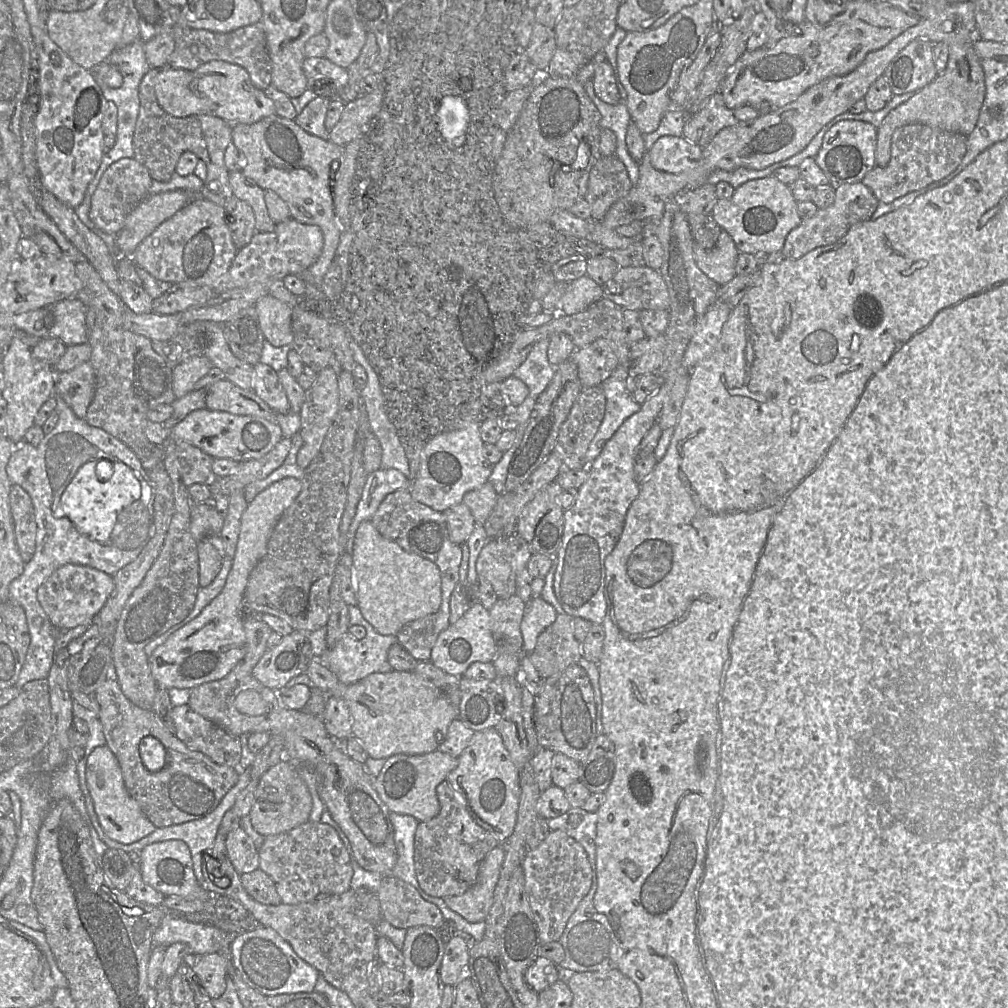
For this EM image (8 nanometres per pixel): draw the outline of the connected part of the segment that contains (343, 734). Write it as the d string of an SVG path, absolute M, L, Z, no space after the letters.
M329 697L322 720L331 737L347 740L352 736L353 717L346 702L337 697Z

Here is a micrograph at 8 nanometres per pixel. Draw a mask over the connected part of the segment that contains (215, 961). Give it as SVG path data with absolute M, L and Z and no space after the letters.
M213 953L200 956L192 967L199 987L210 999L220 998L224 994L229 965L225 955Z

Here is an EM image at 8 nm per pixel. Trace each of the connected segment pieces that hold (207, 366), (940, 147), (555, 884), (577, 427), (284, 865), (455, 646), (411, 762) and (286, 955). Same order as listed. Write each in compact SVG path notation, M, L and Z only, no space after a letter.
M193 356L172 369L173 391L181 398L194 390L195 383L213 367L210 360L203 356Z
M912 123L897 128L891 140L890 161L884 167L876 166L861 180L884 203L890 203L909 192L919 190L950 175L961 163L967 151L967 137L922 123Z
M561 830L550 831L534 849L527 850L521 867L530 908L542 944L558 941L592 882L591 866L584 848Z
M601 385L585 388L574 402L567 419L561 426L554 450L568 469L588 469L587 451L605 415L606 396Z
M308 821L290 831L265 837L259 849L259 868L272 878L282 903L288 905L311 902L317 897L342 894L351 889L353 877L350 856L337 831L322 822Z
M472 601L466 613L439 634L430 661L444 672L461 678L472 663L492 663L496 655L497 641L491 630L490 612L479 601Z
M438 749L422 755L396 754L386 759L381 772L373 779L374 788L390 812L413 816L419 822L429 821L440 810L436 788L457 765L458 758Z
M266 927L238 935L230 945L230 960L242 980L265 997L315 992L319 971L302 960L276 931Z

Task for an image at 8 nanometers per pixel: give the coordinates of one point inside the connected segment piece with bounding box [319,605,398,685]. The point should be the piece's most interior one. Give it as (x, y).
(351, 660)

